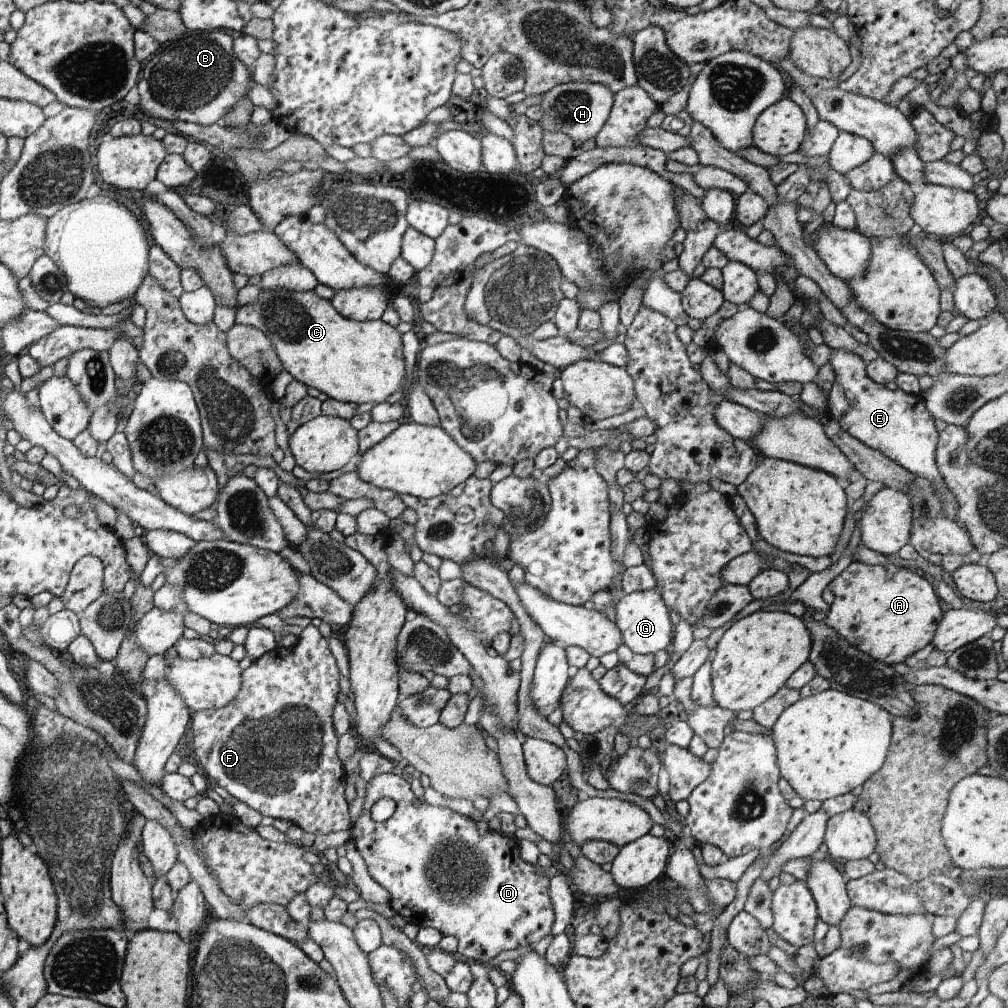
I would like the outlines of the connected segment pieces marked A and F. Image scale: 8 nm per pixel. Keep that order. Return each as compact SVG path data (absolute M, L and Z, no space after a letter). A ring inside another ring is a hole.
M853 561L842 574L838 574L828 584L828 589L834 594L834 602L829 605L830 611L821 619L828 626L832 626L850 646L854 646L859 652L868 654L873 660L882 662L888 667L904 663L908 656L912 656L914 652L931 644L938 630L938 624L942 620L940 597L935 584L912 568L902 568L891 563L885 566L880 566L880 564L869 566L861 561Z
M309 625L304 628L303 633L298 637L296 644L290 648L275 647L271 652L266 652L260 659L252 662L252 666L242 672L241 693L233 702L218 710L200 710L194 712L194 756L206 771L206 776L212 778L220 788L228 791L230 795L259 812L262 817L272 817L289 821L298 825L303 831L314 834L330 834L330 832L346 831L351 826L349 805L346 801L346 771L343 763L338 760L336 754L338 736L334 731L332 714L336 703L342 700L340 689L340 674L334 656L328 645L328 640L320 634L319 628Z

